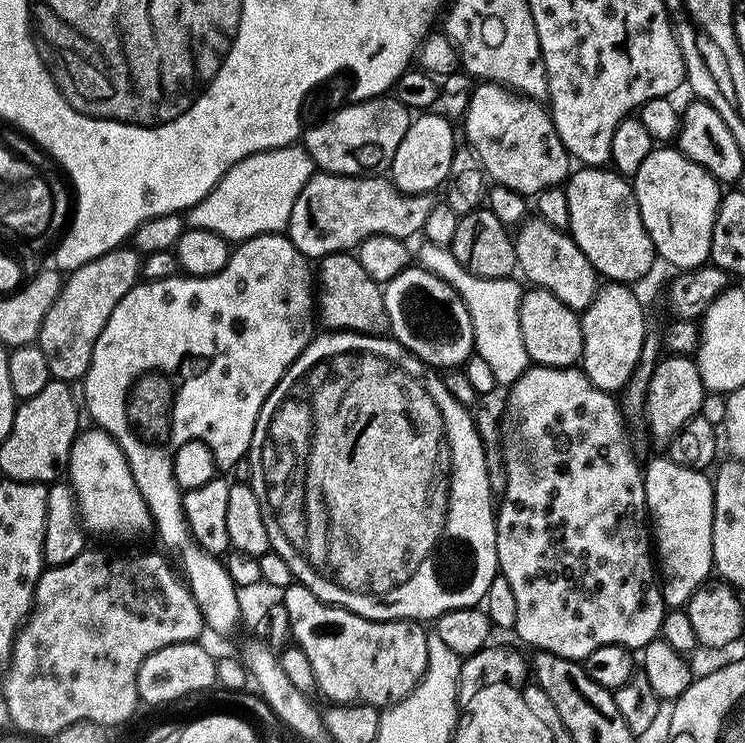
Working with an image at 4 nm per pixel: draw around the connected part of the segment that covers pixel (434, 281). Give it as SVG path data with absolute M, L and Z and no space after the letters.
M419 266L403 268L388 284L383 285L385 310L388 315L388 332L408 352L413 352L424 364L433 364L439 370L456 370L474 352L475 334L472 318L459 293L442 278Z

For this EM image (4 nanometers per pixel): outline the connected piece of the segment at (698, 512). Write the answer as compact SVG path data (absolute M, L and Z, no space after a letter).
M671 457L654 458L644 469L644 496L649 515L654 518L656 532L662 536L667 531L671 540L657 545L661 573L667 575L661 583L664 602L671 609L687 605L693 593L713 573L713 481L703 471L678 466Z

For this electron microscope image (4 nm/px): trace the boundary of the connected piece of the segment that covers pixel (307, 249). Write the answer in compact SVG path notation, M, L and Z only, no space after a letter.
M317 171L308 179L302 194L298 194L294 202L294 210L288 219L286 235L294 242L299 252L308 257L309 261L320 262L326 255L355 249L368 236L393 236L405 242L411 241L417 234L423 233L426 218L430 218L430 210L434 210L437 203L437 197L430 192L423 192L417 196L405 196L403 192L397 190L391 179L380 174L335 176L332 172Z

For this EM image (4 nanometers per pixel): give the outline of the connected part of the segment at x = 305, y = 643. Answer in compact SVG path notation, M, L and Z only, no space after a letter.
M295 582L283 589L282 596L284 596L282 597L282 603L286 608L286 614L289 615L291 639L294 641L295 647L302 649L306 654L311 679L316 679L317 686L329 696L329 701L331 701L332 704L369 704L370 706L383 710L391 705L397 704L399 700L406 698L416 689L416 684L424 676L426 662L428 661L428 636L426 632L420 629L423 627L421 627L419 623L406 620L367 620L358 614L354 614L350 610L322 602L313 592L306 590L306 586Z

